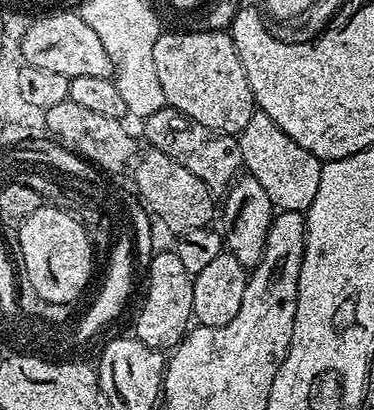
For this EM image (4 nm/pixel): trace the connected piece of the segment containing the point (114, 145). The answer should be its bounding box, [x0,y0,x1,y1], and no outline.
[44,101,134,174]

